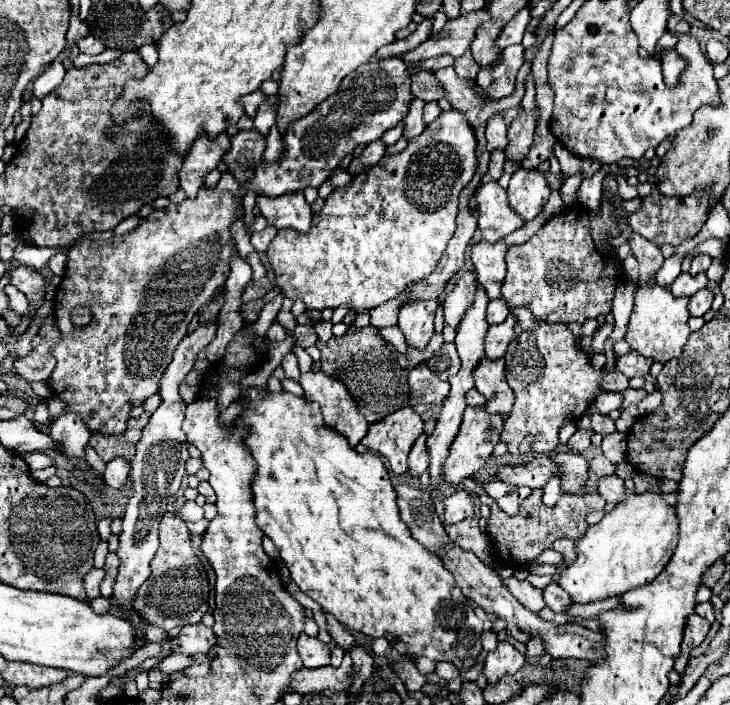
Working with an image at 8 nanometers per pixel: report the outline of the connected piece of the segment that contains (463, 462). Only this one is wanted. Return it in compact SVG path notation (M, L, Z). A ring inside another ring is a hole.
M484 404L480 408L466 408L466 412L462 416L460 432L458 432L454 444L450 446L450 454L444 462L444 478L448 484L460 484L462 478L474 476L486 464L494 446L500 440L504 420L506 420L506 416L488 416L488 412L484 412Z

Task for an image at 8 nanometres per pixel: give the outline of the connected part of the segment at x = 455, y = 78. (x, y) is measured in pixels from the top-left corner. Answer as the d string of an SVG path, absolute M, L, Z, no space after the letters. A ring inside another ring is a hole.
M524 62L517 74L515 92L510 97L502 98L502 100L484 98L484 96L476 90L476 80L460 78L460 76L454 72L452 66L446 66L446 68L440 68L440 70L434 72L434 74L436 74L436 80L438 80L440 86L444 88L444 96L446 96L446 100L448 100L454 108L458 108L458 110L464 112L464 116L468 118L468 122L472 124L472 128L474 128L474 132L476 132L476 140L478 140L478 148L476 148L476 152L478 152L478 174L484 174L484 170L486 170L486 166L488 166L488 160L490 160L490 152L486 150L486 138L484 138L486 120L492 116L492 112L502 112L502 110L506 110L506 108L520 106L525 94L525 78L531 73L531 66L531 62Z

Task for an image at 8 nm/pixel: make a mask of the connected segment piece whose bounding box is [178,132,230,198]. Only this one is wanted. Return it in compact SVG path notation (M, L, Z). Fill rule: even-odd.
M222 132L216 136L216 140L206 140L206 136L200 136L196 144L188 150L188 156L184 158L184 166L180 170L180 188L186 192L188 198L194 198L198 194L198 188L204 184L204 176L216 168L224 152L230 148L230 136Z

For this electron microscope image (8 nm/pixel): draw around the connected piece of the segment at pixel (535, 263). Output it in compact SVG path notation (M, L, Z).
M602 198L602 214L596 216L584 206L570 206L564 212L552 216L528 242L512 246L506 254L508 272L502 284L502 298L506 298L510 308L524 306L532 310L538 320L556 324L584 322L586 318L596 318L598 314L608 314L612 310L614 290L618 286L618 268L612 248L606 244L606 234L618 236L618 228L612 220L612 206L608 198Z

